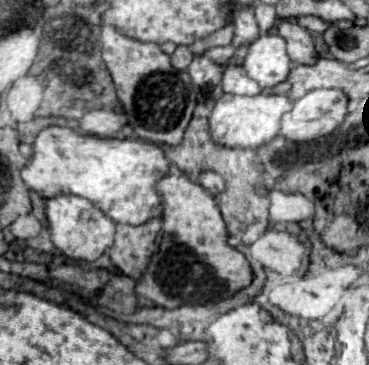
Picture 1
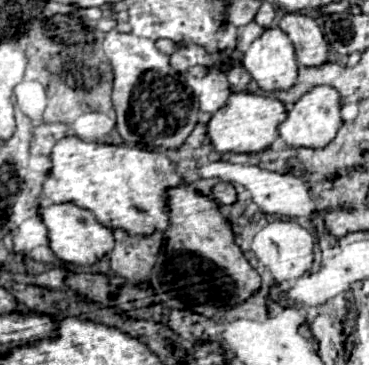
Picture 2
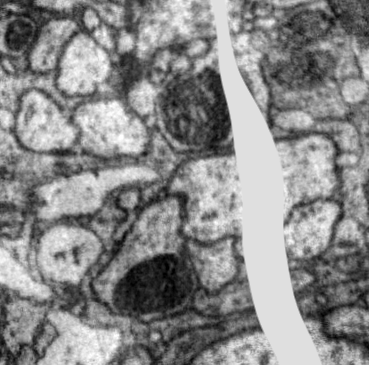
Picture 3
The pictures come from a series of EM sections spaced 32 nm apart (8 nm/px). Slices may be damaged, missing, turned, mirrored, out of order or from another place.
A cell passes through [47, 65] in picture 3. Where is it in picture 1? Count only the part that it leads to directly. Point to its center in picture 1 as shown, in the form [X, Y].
[299, 48]

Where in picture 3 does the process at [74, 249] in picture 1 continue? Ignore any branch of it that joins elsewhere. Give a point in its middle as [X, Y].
[310, 229]

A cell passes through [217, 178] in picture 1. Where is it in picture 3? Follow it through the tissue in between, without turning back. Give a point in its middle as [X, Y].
[129, 200]

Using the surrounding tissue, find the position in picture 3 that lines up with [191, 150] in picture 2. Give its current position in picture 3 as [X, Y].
[162, 154]

